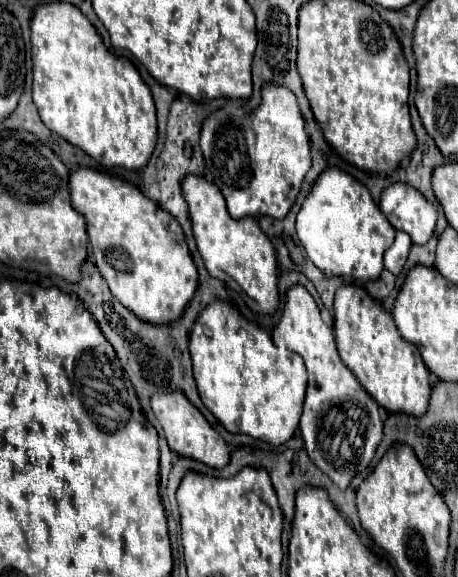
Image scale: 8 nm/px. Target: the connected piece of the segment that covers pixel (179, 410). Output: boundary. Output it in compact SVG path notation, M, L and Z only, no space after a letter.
M171 390L171 392L163 392L163 394L155 394L155 396L151 396L151 406L153 406L155 418L163 426L163 432L165 432L165 438L167 438L171 450L175 450L179 456L199 460L213 468L223 468L229 462L229 450L227 450L225 440L211 428L211 424L205 420L205 416L187 400L187 396L183 392Z

